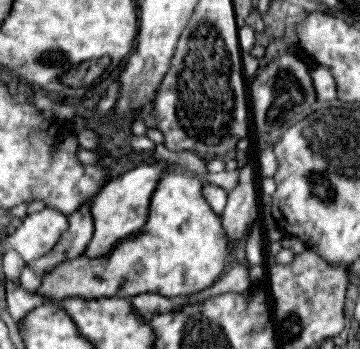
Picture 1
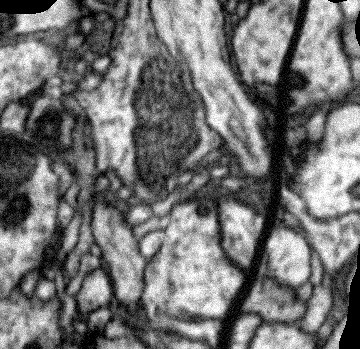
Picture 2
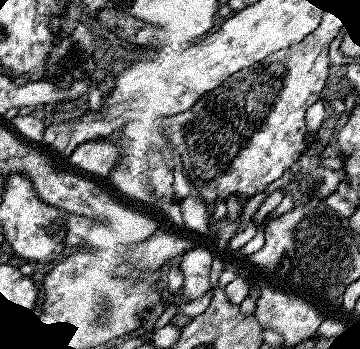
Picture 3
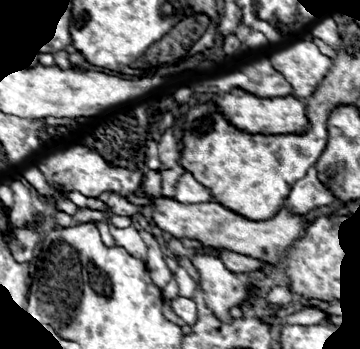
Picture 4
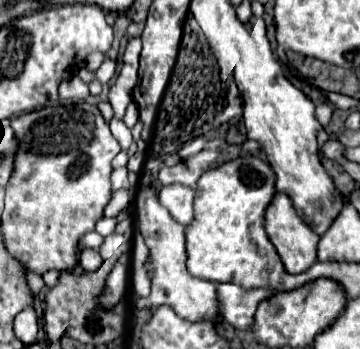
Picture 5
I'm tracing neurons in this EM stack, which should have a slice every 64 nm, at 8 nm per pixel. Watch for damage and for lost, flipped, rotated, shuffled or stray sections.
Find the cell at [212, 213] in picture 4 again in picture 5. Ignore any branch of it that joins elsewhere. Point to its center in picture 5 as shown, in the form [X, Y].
[194, 299]

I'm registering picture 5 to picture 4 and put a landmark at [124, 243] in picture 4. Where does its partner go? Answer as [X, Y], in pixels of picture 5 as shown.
[112, 184]

